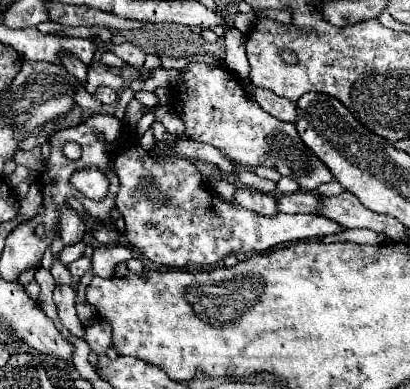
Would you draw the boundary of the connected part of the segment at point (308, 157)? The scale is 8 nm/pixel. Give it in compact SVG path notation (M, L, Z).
M189 64L181 72L177 88L171 90L171 108L185 122L183 136L219 148L235 168L269 166L299 182L303 190L315 190L319 184L335 180L327 166L301 142L295 124L257 112L257 104L247 96L245 86L227 68Z

